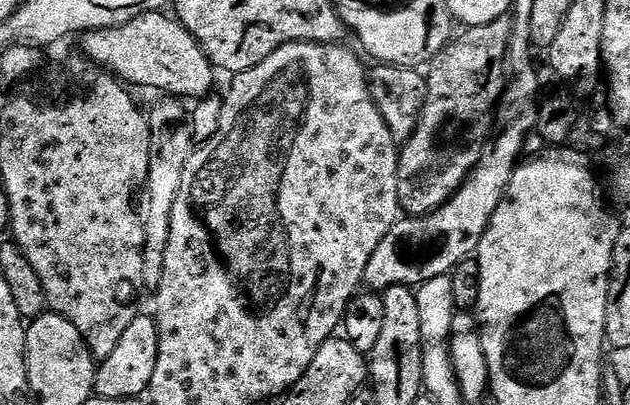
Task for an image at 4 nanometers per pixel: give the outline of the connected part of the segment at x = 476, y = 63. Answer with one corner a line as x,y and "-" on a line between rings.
503,18
484,26
466,28
463,36
455,35
446,49
430,61
425,73
428,98
424,102
424,110
418,116
416,130
401,145
398,154
398,203
406,216
427,216
429,212
435,212
441,204
454,197
476,162
480,162
482,148
494,131
498,100
506,88
506,55
513,25
513,19

